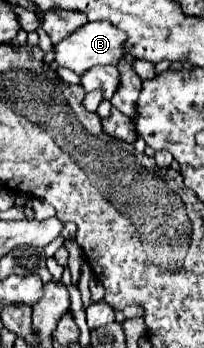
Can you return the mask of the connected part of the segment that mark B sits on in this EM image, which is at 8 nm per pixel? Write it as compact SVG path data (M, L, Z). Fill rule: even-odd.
M109 21L85 23L55 47L55 63L83 75L95 65L115 65L123 57L123 31Z

